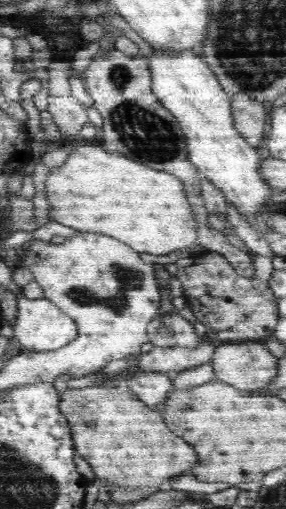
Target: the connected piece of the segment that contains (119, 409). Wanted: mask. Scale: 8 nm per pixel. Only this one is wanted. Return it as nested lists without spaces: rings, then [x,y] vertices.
[[[111,379],[109,383],[101,383],[101,385],[93,385],[89,389],[83,389],[83,391],[67,391],[63,395],[63,401],[58,403],[59,410],[61,410],[61,415],[65,416],[66,425],[69,427],[69,433],[71,439],[75,441],[74,449],[77,450],[77,453],[89,463],[95,477],[101,479],[103,482],[110,483],[113,486],[117,487],[158,487],[161,490],[173,490],[171,486],[171,479],[177,477],[177,475],[183,475],[183,473],[191,472],[191,468],[196,464],[196,455],[194,449],[191,445],[188,444],[184,438],[179,437],[177,434],[174,434],[171,429],[168,428],[167,422],[162,416],[162,411],[160,408],[153,408],[148,406],[144,401],[141,401],[135,392],[133,393],[123,393],[119,391],[117,387],[113,387]]]

